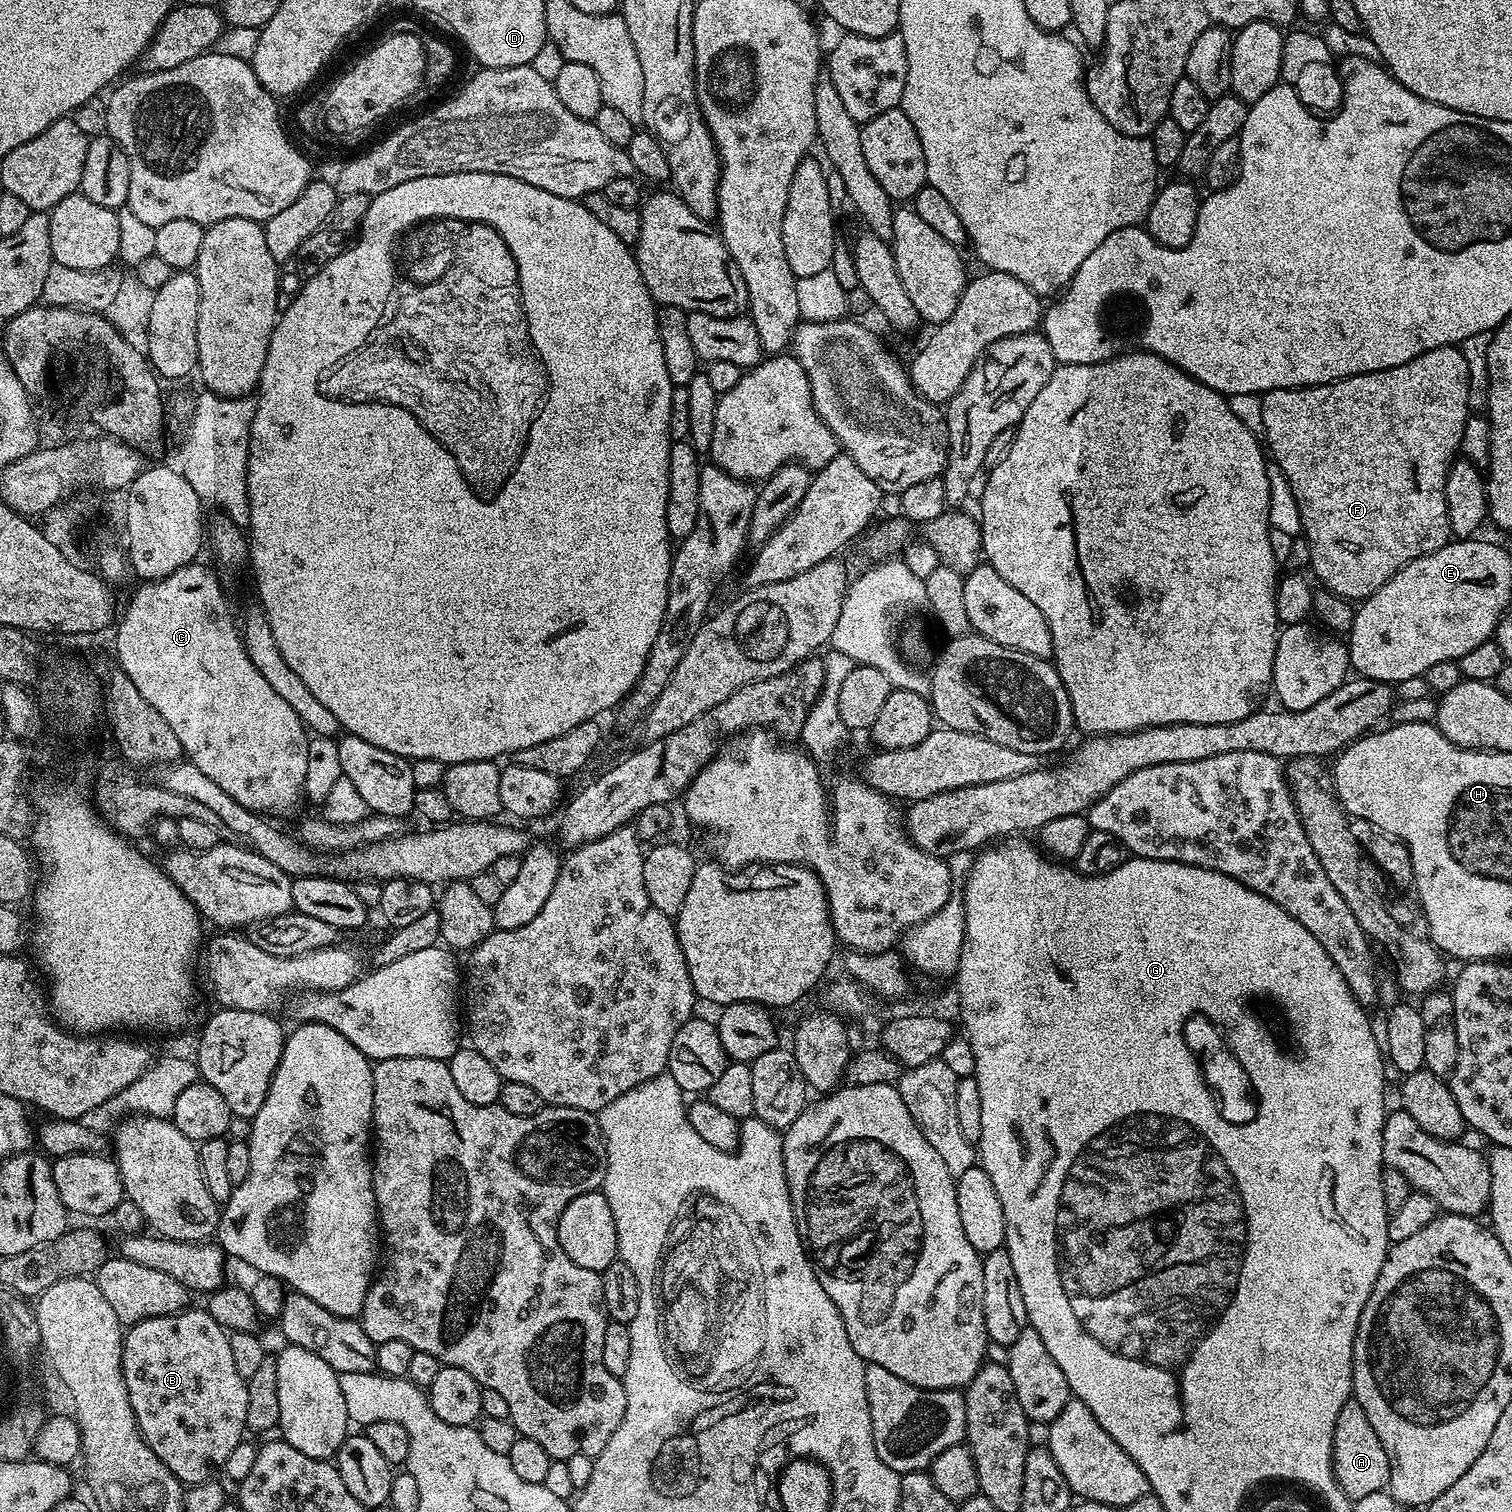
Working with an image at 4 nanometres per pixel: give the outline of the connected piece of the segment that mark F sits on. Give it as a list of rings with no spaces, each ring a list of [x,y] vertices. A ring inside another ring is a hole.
[[[1459,347],[1435,348],[1426,350],[1426,354],[1418,354],[1410,362],[1402,362],[1402,366],[1394,366],[1381,372],[1367,372],[1351,376],[1345,380],[1335,380],[1329,384],[1315,384],[1313,388],[1279,388],[1261,395],[1263,443],[1270,453],[1270,460],[1279,468],[1289,483],[1290,490],[1297,500],[1301,512],[1302,534],[1308,539],[1310,546],[1310,572],[1321,580],[1327,591],[1333,592],[1343,600],[1363,602],[1373,596],[1381,586],[1402,566],[1414,562],[1414,558],[1422,558],[1443,544],[1449,543],[1452,531],[1448,525],[1448,507],[1446,506],[1446,478],[1453,460],[1460,452],[1460,443],[1464,427],[1470,415],[1468,407],[1468,367],[1466,358],[1462,358]]]

